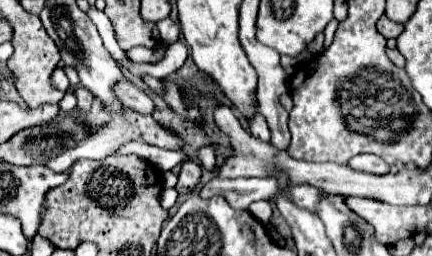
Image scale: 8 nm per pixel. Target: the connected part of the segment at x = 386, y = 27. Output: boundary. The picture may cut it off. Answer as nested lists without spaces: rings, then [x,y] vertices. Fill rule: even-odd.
[[[381,16],[377,22],[377,30],[385,36],[385,38],[397,38],[403,32],[403,24],[391,22],[387,16]]]

